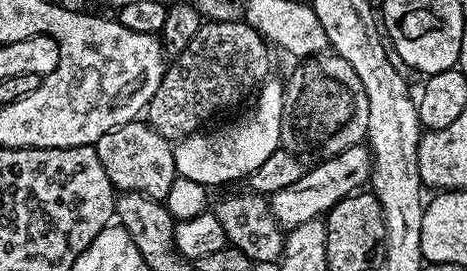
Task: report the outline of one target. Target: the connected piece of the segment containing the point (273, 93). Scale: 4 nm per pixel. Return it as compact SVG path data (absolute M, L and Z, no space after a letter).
M266 78L260 84L259 90L256 92L256 94L258 93L257 104L242 119L237 119L234 123L219 128L218 131L209 131L206 135L203 135L204 133L188 135L186 139L180 140L174 146L175 169L180 178L187 181L199 181L199 185L203 185L206 189L214 189L213 187L219 186L220 183L233 183L236 179L245 181L255 173L255 169L259 169L259 165L263 165L263 161L267 161L267 157L271 157L271 153L279 150L281 147L281 118L283 117L285 84L280 78L278 80L273 78Z

